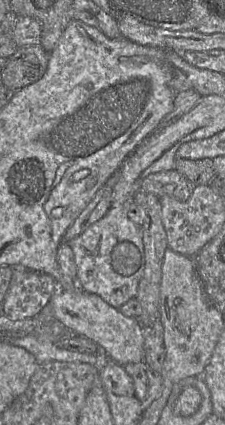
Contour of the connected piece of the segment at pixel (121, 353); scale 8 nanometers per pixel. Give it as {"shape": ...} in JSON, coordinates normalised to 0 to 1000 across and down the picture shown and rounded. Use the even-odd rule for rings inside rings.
{"shape":[[[244,682],[218,711],[249,751],[329,784],[378,791],[458,816],[484,845],[538,859],[640,849],[640,788],[609,748],[556,744],[444,696],[373,682]]]}

